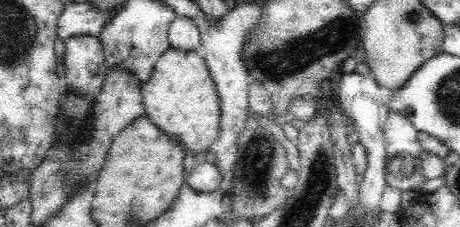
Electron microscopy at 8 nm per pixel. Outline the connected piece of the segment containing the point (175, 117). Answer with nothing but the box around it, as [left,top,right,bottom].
[143,47,221,159]

